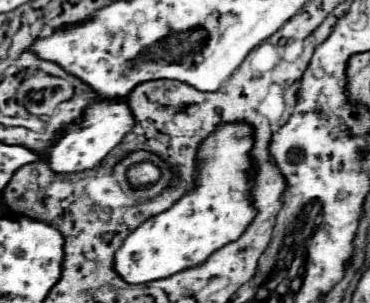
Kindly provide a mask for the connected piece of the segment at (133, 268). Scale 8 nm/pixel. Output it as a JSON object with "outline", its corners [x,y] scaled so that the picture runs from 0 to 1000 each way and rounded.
{"outline":[[[662,406],[592,413],[538,485],[527,624],[500,637],[462,690],[397,723],[349,769],[311,835],[305,888],[316,908],[354,941],[446,921],[549,868],[592,815],[646,789],[668,736],[689,716],[668,644],[668,591],[657,591],[657,564],[668,564],[668,538],[678,538],[668,498],[678,498],[678,419]]]}

